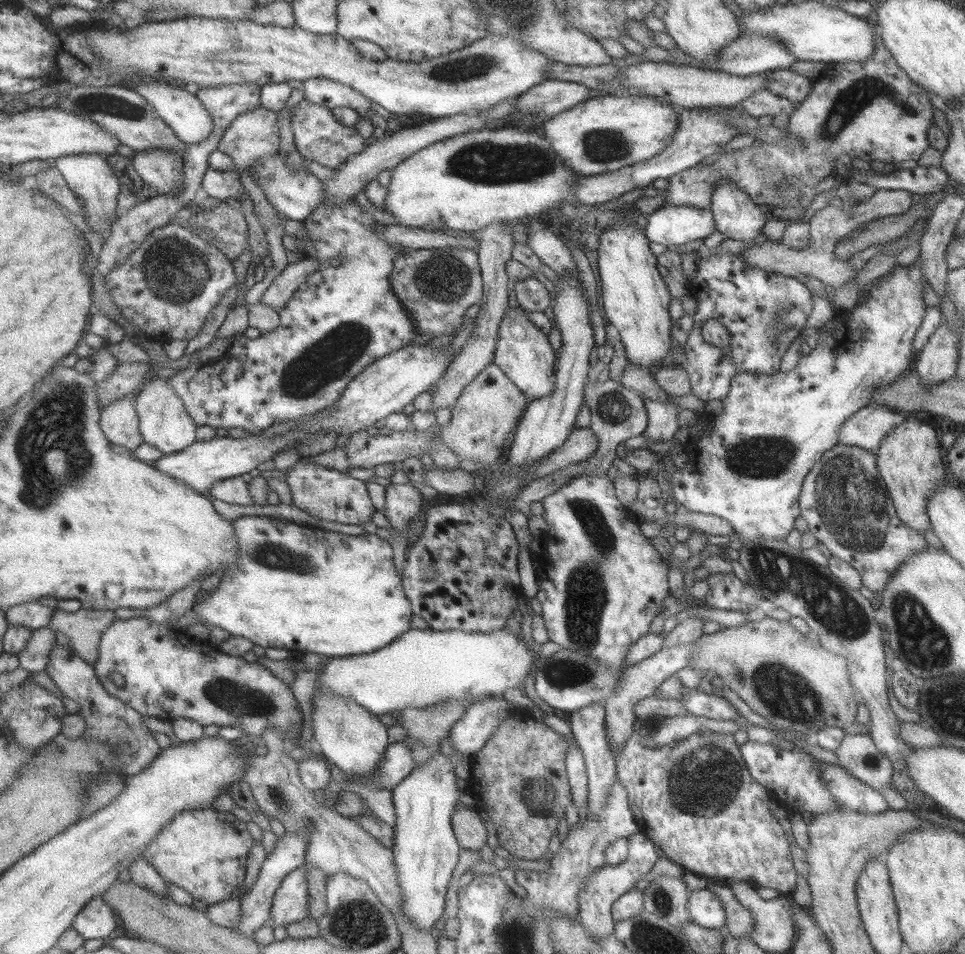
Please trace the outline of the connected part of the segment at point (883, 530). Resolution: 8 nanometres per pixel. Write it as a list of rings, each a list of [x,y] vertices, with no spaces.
[[[837,445],[826,450],[802,480],[798,496],[799,516],[807,523],[808,531],[829,550],[831,555],[853,566],[862,585],[873,593],[881,592],[887,580],[907,557],[927,549],[924,535],[903,525],[897,517],[891,497],[878,474],[876,453],[859,447]]]

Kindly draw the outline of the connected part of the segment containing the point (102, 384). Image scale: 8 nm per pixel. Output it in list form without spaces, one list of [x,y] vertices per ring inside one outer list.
[[[120,362],[119,369],[109,378],[97,381],[99,391],[99,407],[105,409],[109,403],[118,401],[135,392],[141,381],[150,372],[149,363],[127,363]]]

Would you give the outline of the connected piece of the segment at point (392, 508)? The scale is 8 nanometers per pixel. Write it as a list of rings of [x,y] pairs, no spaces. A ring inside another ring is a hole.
[[[390,483],[385,488],[386,513],[385,516],[390,522],[390,531],[409,532],[410,518],[417,516],[423,508],[423,498],[415,486],[410,483]]]

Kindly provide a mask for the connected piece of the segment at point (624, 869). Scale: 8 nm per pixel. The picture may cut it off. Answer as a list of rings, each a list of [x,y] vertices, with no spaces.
[[[637,833],[631,839],[628,848],[628,858],[621,864],[599,867],[599,871],[589,875],[589,879],[583,881],[583,888],[579,890],[578,919],[582,926],[595,937],[605,937],[614,931],[614,920],[610,916],[610,909],[617,900],[629,891],[639,878],[651,873],[652,866],[657,862],[659,853],[656,847],[641,833]]]

